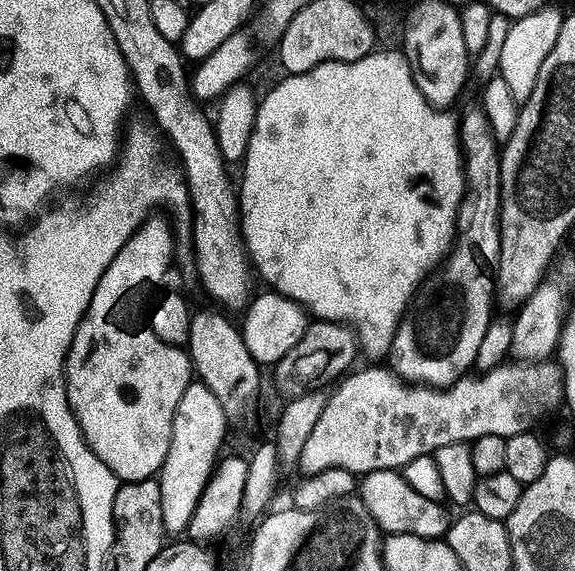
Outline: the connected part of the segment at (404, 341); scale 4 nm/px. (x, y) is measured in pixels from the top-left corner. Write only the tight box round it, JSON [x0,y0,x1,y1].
[387,108,501,388]

